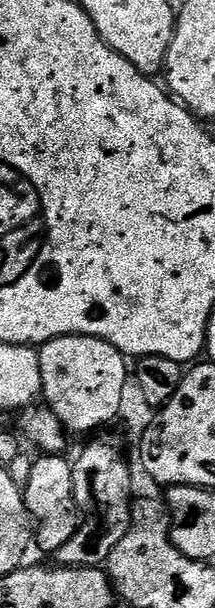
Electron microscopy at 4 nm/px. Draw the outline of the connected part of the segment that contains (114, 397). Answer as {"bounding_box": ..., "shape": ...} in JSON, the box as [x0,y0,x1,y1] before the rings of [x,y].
{"bounding_box":[39,335,131,432],"shape":[[[64,335],[50,343],[40,344],[39,369],[44,406],[51,408],[66,432],[100,432],[120,413],[123,383],[131,377],[125,369],[126,356],[106,339],[90,335]]]}

